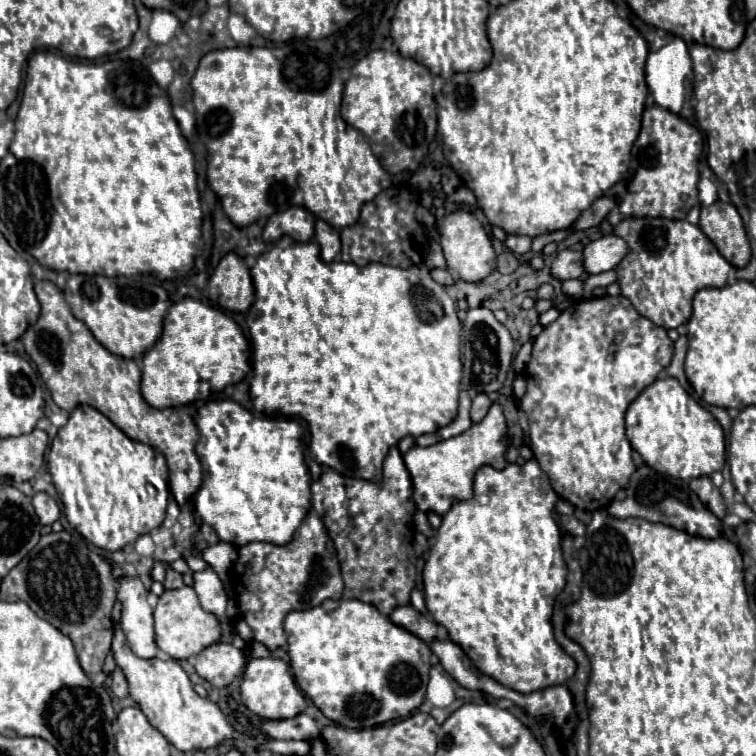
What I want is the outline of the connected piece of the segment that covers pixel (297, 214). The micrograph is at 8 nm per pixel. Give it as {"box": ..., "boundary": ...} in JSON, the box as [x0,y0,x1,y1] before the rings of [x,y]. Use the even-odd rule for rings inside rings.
{"box":[264,206,316,242],"boundary":[[[292,206],[286,212],[276,212],[274,216],[270,216],[266,228],[264,228],[264,240],[280,240],[280,234],[292,236],[294,240],[300,242],[310,242],[314,238],[312,232],[312,224],[316,222],[316,216],[312,216],[312,212],[308,212],[306,208],[300,206]]]}

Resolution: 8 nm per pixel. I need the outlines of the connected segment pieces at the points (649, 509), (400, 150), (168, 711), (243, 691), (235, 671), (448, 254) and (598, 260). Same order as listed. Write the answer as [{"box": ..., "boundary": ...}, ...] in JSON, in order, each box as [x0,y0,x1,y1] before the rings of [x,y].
[{"box":[608,464,722,538],"boundary":[[[648,464],[636,468],[636,472],[632,474],[630,484],[628,484],[628,500],[612,502],[608,506],[608,512],[616,518],[638,516],[650,522],[662,522],[672,528],[678,528],[678,530],[684,530],[696,536],[704,536],[704,538],[716,538],[718,534],[722,534],[720,532],[722,522],[716,516],[712,516],[712,512],[708,512],[704,504],[700,504],[700,498],[688,488],[684,480],[660,474]]]},{"box":[340,50,436,172],"boundary":[[[374,50],[352,68],[352,76],[344,88],[340,114],[346,124],[364,132],[374,156],[386,172],[412,172],[420,166],[428,152],[428,144],[436,134],[432,72],[412,58],[388,50]]]},{"box":[112,626,236,752],"boundary":[[[120,626],[114,630],[112,640],[112,652],[116,664],[124,670],[128,680],[128,690],[134,702],[140,706],[140,710],[146,714],[148,722],[164,734],[164,738],[176,746],[182,752],[190,750],[210,750],[216,748],[222,740],[234,738],[236,730],[230,722],[230,718],[220,710],[220,706],[208,698],[202,698],[194,692],[194,686],[188,678],[188,674],[182,670],[182,666],[176,660],[142,660],[132,654],[128,640]]]},{"box":[240,658,306,720],"boundary":[[[252,658],[244,670],[244,682],[240,686],[240,702],[248,712],[266,720],[286,720],[306,710],[306,696],[298,690],[290,676],[290,666],[280,658]]]},{"box":[196,642,244,688],"boundary":[[[216,642],[196,656],[196,672],[214,688],[230,686],[244,668],[244,654],[232,644]]]},{"box":[440,208,496,282],"boundary":[[[462,208],[454,210],[442,220],[440,244],[444,250],[444,258],[448,262],[448,268],[452,268],[466,282],[480,282],[494,270],[496,254],[494,254],[490,236],[486,234],[480,220],[468,210],[462,210]]]},{"box":[584,234,626,274],"boundary":[[[614,234],[602,236],[584,248],[584,270],[588,274],[602,274],[612,270],[624,256],[626,242]]]}]

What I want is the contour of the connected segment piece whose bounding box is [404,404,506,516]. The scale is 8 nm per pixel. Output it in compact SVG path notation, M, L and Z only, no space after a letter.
M492 404L486 418L478 424L472 424L466 432L442 440L434 446L412 446L404 454L406 468L412 476L412 486L414 486L414 502L416 508L422 512L436 512L436 514L446 514L450 508L450 502L462 502L472 498L472 478L476 470L484 464L490 464L494 468L504 468L504 444L506 436L506 418L502 414L500 404Z

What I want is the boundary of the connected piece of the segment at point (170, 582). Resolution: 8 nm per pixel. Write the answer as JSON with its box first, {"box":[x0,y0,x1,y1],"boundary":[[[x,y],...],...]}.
{"box":[164,566,184,590],"boundary":[[[166,566],[166,580],[164,580],[164,588],[166,590],[176,590],[176,588],[182,588],[184,582],[182,582],[182,574],[176,572],[176,570],[170,570]]]}

